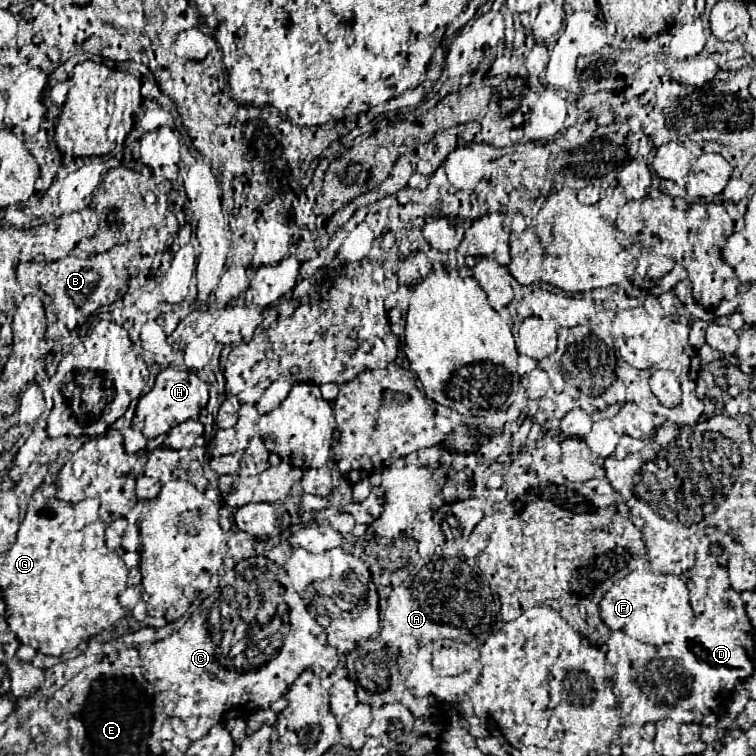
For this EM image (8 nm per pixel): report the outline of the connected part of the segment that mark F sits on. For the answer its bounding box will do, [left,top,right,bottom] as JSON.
[600,569,692,645]

